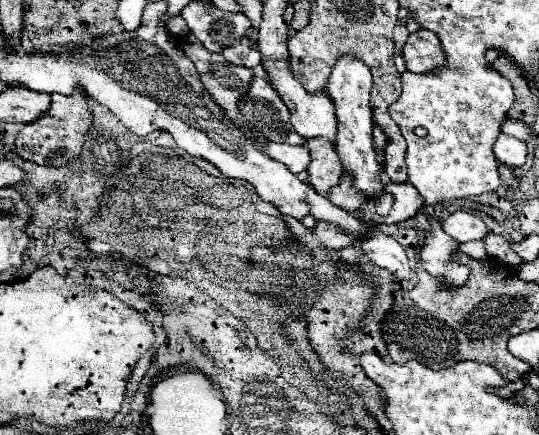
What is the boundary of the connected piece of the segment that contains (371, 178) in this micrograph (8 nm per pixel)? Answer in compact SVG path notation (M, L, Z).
M342 56L334 64L330 80L328 80L328 96L334 102L336 120L338 120L336 152L340 156L344 172L352 176L354 188L366 196L366 202L376 204L378 216L388 216L394 204L394 196L386 192L386 184L382 182L382 174L386 166L374 148L374 136L372 136L374 120L372 120L372 108L370 108L370 88L372 88L372 74L364 62L356 60L354 56Z

